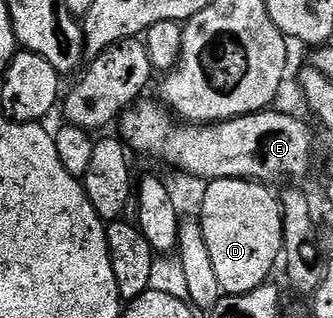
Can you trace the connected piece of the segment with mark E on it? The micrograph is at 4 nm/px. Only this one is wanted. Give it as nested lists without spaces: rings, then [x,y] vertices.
[[[140,98],[128,108],[117,121],[118,135],[124,144],[132,153],[140,152],[143,156],[156,156],[159,160],[164,160],[167,164],[172,164],[175,168],[180,168],[183,172],[188,172],[191,176],[196,176],[202,182],[210,182],[212,180],[257,180],[260,182],[272,182],[271,180],[283,180],[286,176],[303,176],[311,168],[313,162],[313,136],[310,128],[303,120],[298,120],[295,116],[290,116],[287,112],[275,112],[276,110],[264,110],[262,112],[254,112],[248,116],[235,116],[231,120],[221,120],[209,124],[192,124],[180,122],[162,103],[147,100],[148,98]]]

